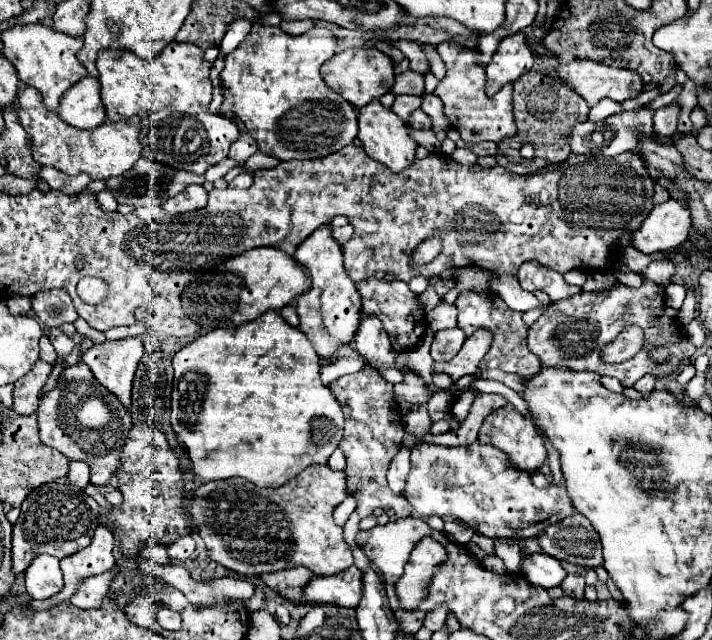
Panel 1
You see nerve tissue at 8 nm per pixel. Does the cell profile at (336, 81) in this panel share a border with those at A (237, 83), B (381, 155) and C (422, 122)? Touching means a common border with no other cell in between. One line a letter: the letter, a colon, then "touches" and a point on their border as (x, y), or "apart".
A: touches (333, 90)
B: touches (368, 103)
C: apart

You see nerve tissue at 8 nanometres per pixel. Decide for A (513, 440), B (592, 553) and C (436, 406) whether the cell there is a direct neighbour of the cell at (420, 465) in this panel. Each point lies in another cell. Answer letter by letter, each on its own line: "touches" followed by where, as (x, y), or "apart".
A: touches (504, 454)
B: touches (562, 519)
C: apart

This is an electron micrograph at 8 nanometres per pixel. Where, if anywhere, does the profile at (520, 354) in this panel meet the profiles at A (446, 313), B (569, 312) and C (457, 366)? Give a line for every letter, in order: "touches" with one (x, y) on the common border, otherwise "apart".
A: touches (457, 314)
B: touches (532, 351)
C: touches (489, 346)

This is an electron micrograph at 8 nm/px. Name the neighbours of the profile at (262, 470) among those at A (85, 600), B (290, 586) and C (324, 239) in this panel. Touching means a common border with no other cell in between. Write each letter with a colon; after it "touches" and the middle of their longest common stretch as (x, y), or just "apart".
A: apart
B: apart
C: touches (311, 344)

